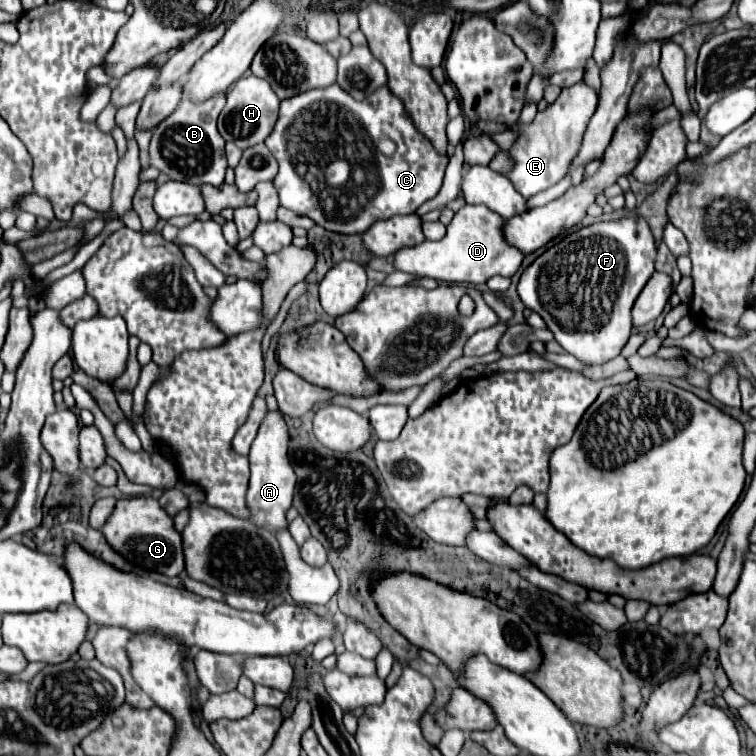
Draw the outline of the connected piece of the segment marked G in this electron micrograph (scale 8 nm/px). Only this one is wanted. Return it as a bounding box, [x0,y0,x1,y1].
[101,495,185,577]

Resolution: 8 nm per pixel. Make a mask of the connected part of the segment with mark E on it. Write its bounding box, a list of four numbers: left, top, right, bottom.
[507,81,597,199]

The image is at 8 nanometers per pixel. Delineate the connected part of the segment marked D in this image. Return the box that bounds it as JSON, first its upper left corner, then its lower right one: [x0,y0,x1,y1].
[393,205,523,285]

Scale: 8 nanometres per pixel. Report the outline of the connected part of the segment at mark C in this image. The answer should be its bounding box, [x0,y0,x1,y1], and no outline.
[265,83,449,235]

